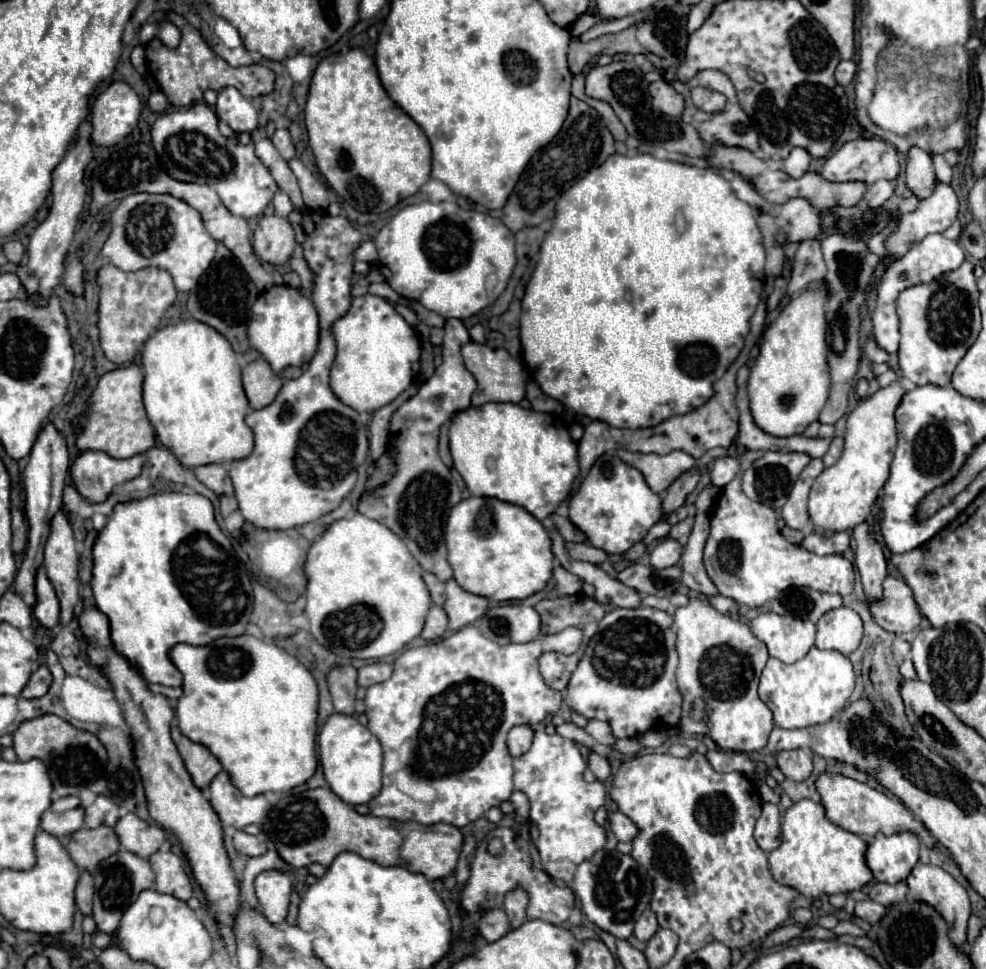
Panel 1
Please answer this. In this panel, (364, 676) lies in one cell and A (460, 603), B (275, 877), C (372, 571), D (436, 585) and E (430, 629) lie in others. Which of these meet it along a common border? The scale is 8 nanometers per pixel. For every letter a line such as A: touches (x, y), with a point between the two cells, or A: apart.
A: apart
B: apart
C: touches (375, 659)
D: apart
E: apart

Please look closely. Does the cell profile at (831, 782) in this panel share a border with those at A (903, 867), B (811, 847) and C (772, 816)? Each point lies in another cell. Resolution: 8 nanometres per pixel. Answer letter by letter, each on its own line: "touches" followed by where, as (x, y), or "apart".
A: touches (898, 833)
B: touches (837, 823)
C: apart

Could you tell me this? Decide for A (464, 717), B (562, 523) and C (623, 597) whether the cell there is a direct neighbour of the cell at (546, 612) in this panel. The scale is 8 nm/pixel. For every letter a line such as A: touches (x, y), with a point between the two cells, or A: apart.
A: touches (564, 629)
B: apart
C: touches (599, 601)

